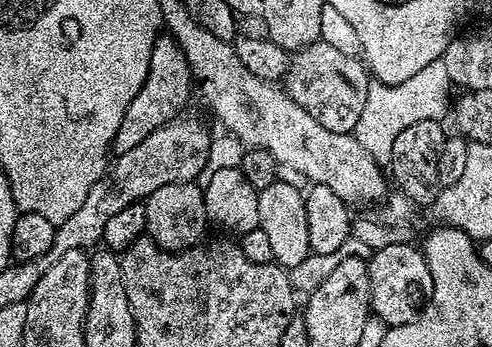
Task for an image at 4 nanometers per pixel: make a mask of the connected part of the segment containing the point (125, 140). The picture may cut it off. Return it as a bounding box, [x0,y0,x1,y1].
[112,35,193,156]

